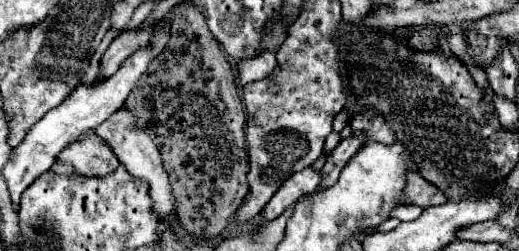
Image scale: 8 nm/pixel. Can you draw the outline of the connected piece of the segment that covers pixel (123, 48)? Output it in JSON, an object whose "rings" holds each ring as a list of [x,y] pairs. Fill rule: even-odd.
{"rings":[[[153,27],[149,29],[143,29],[143,31],[125,31],[121,33],[117,39],[113,39],[113,43],[109,45],[109,49],[105,51],[105,55],[101,57],[101,67],[103,67],[103,75],[105,79],[111,77],[119,65],[131,55],[135,53],[137,49],[141,47],[147,47],[149,45],[149,39],[153,35]]]}

